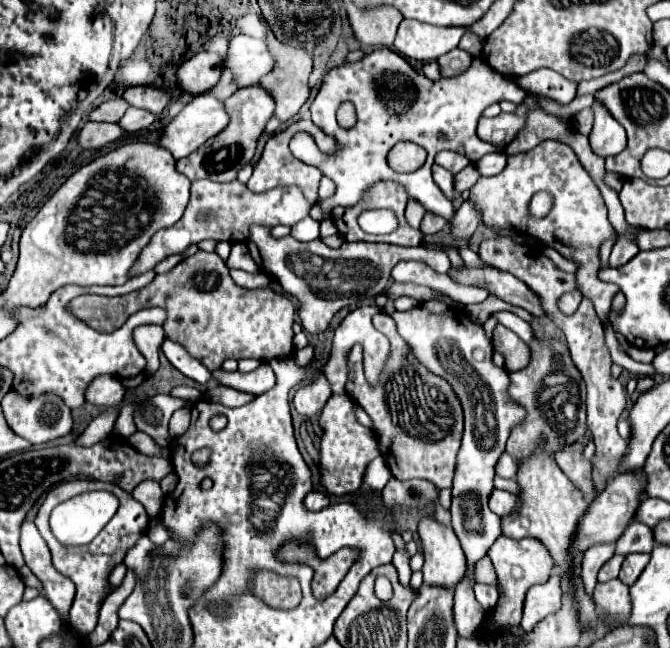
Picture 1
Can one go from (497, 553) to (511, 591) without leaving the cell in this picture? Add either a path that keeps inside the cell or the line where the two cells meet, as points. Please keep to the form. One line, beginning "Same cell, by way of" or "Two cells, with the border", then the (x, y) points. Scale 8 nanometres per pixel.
Same cell, by way of (506, 572)

